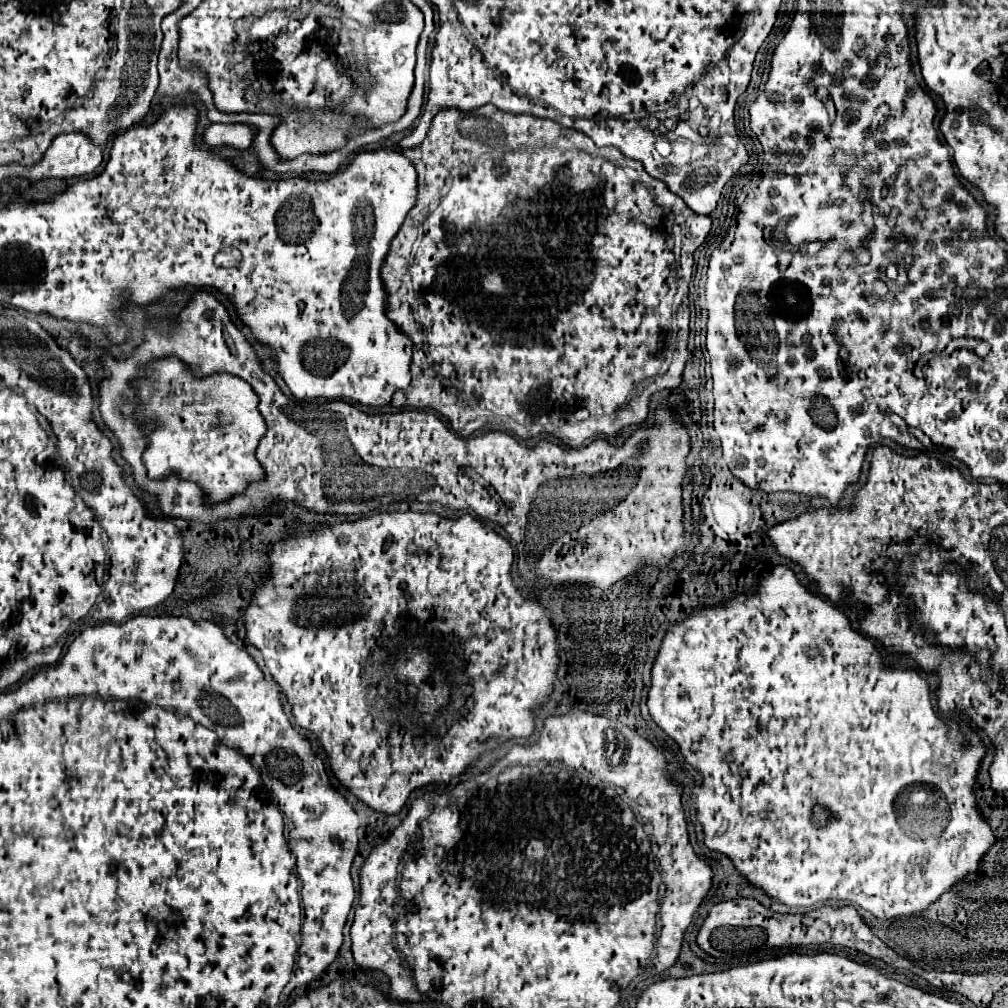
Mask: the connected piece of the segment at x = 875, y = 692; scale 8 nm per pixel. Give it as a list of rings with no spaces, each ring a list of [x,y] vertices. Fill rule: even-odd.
[[[776,567],[766,579],[760,581],[760,587],[758,587],[756,593],[738,595],[738,597],[734,597],[732,601],[728,601],[726,607],[718,607],[718,609],[712,609],[712,611],[704,611],[704,613],[698,613],[698,615],[690,615],[690,617],[684,619],[682,623],[672,625],[670,631],[666,633],[666,637],[664,637],[664,641],[662,641],[662,647],[660,647],[660,651],[658,651],[658,657],[656,657],[656,661],[654,661],[654,669],[652,669],[652,687],[650,687],[650,693],[648,693],[648,709],[650,709],[650,715],[652,715],[652,719],[658,723],[658,727],[662,727],[664,733],[670,735],[670,737],[678,743],[684,759],[686,759],[692,767],[696,767],[696,769],[702,771],[704,783],[702,783],[702,789],[700,789],[698,795],[696,795],[694,805],[696,805],[696,811],[698,811],[698,819],[700,819],[700,823],[702,823],[702,827],[704,827],[704,843],[706,843],[706,847],[712,849],[712,851],[720,851],[720,853],[728,855],[728,857],[734,861],[736,869],[738,869],[742,875],[746,875],[746,879],[748,879],[752,885],[756,885],[756,887],[760,887],[762,891],[766,891],[772,899],[778,899],[780,903],[796,905],[796,907],[820,905],[820,903],[824,903],[824,901],[850,901],[850,903],[860,905],[862,909],[870,911],[870,913],[876,915],[878,919],[894,919],[894,917],[902,917],[902,915],[912,915],[912,913],[916,913],[916,911],[928,909],[928,905],[930,905],[932,901],[936,901],[944,891],[950,889],[950,887],[934,887],[934,885],[938,885],[938,883],[934,883],[934,881],[960,881],[966,873],[978,871],[978,861],[980,861],[982,855],[994,845],[996,837],[994,837],[990,825],[984,821],[984,817],[982,817],[982,821],[980,821],[980,813],[978,813],[978,809],[976,809],[976,799],[974,799],[976,771],[978,771],[978,765],[980,765],[980,761],[982,761],[982,757],[984,757],[984,745],[982,745],[982,741],[980,741],[977,732],[968,723],[964,721],[952,722],[938,719],[936,713],[932,711],[928,683],[920,677],[920,673],[912,667],[901,668],[895,666],[896,665],[888,666],[882,663],[882,661],[880,661],[880,653],[878,653],[878,649],[874,647],[874,643],[872,643],[868,637],[864,637],[862,633],[858,633],[856,629],[850,627],[848,617],[838,609],[838,605],[832,605],[828,599],[822,599],[822,597],[816,597],[816,595],[808,593],[808,589],[802,587],[802,583],[794,577],[794,573],[792,573],[788,567]],[[814,801],[824,803],[824,807],[828,807],[834,815],[838,815],[838,819],[830,819],[828,825],[822,827],[822,829],[814,827],[812,821],[810,821],[810,809],[812,809]]]

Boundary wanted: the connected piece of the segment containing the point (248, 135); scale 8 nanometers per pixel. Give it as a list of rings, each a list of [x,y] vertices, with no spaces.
[[[214,123],[204,129],[204,143],[212,149],[248,149],[254,137],[254,127],[252,125],[222,125]]]

